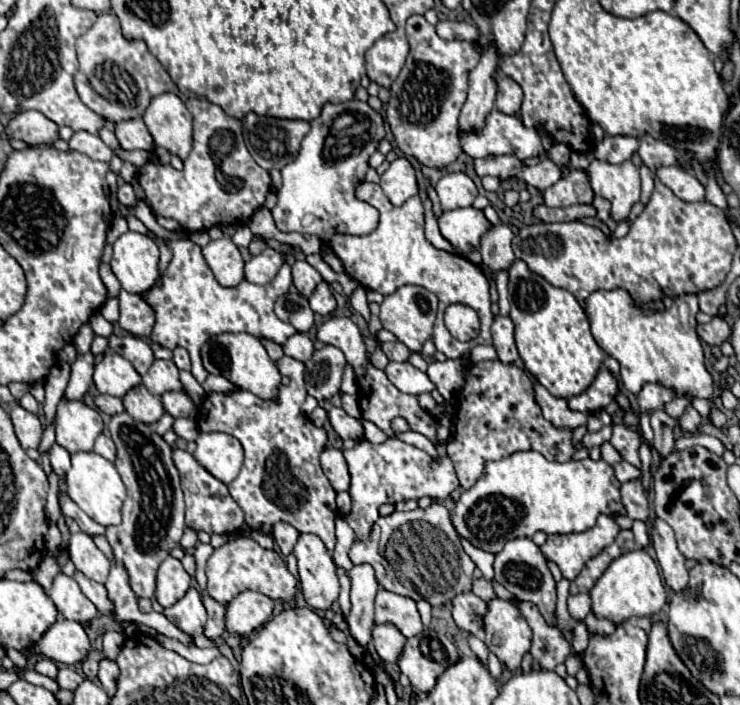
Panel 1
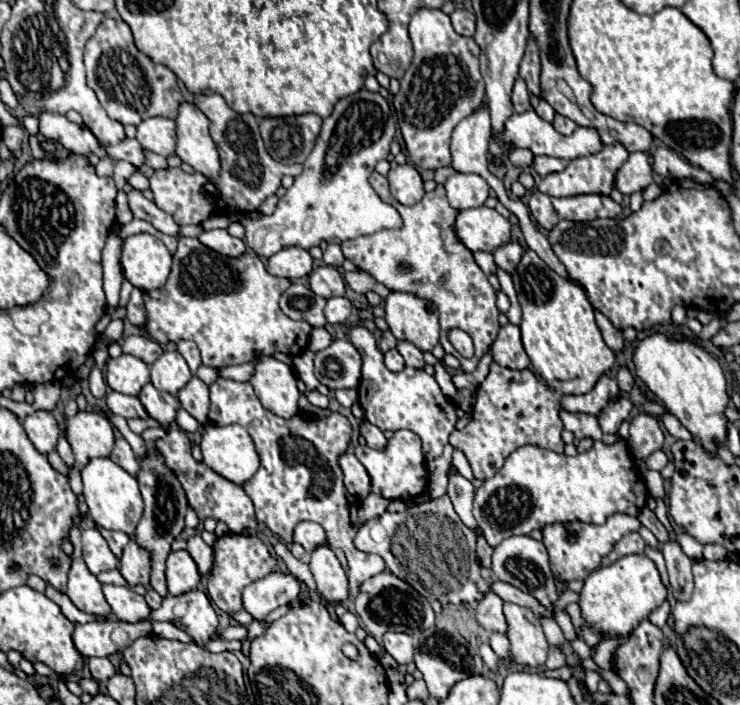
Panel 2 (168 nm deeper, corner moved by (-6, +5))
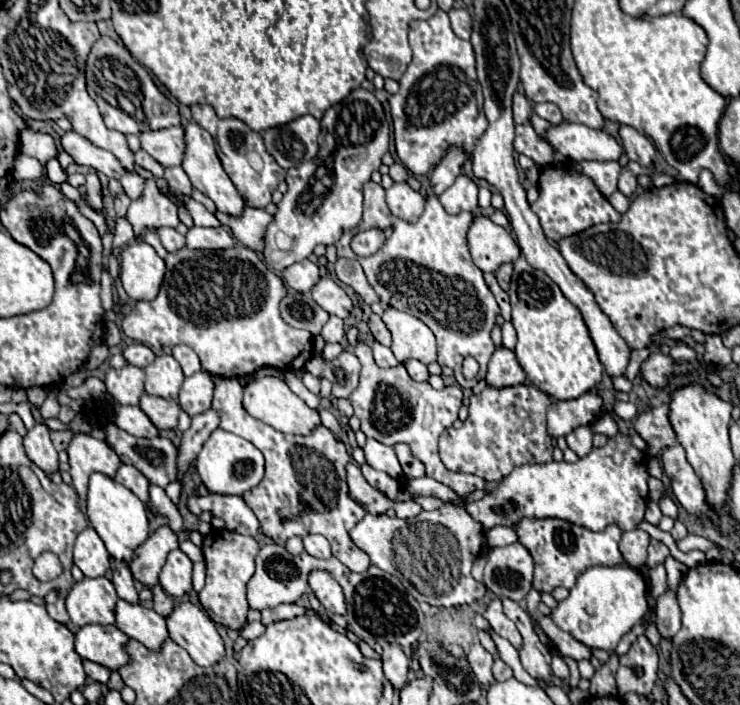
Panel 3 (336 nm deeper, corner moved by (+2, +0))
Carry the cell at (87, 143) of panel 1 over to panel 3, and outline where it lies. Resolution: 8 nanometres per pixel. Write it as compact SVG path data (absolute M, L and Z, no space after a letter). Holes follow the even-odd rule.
M136 151L136 155L134 155L134 161L136 161L136 165L140 165L140 167L144 167L144 169L148 169L150 173L154 173L154 177L162 177L164 175L164 167L160 167L160 163L156 163L146 151Z

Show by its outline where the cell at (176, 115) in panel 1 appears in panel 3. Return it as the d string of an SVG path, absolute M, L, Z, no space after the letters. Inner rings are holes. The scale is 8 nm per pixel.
M190 121L188 125L184 125L184 145L186 145L186 149L184 149L182 169L190 177L192 185L196 189L200 189L204 195L208 195L216 203L218 211L224 211L224 213L230 213L230 215L240 215L242 209L244 209L244 201L236 193L236 187L228 179L228 175L224 175L222 163L220 163L220 159L216 155L216 147L214 147L212 135L206 129L202 129L196 121Z

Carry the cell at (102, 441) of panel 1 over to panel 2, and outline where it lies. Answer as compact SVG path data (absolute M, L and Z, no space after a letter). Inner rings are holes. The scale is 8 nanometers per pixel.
M122 436L116 438L116 444L114 444L114 450L112 450L110 460L116 462L118 466L122 466L132 476L136 476L140 472L140 464L138 464L138 460L136 460L130 444Z

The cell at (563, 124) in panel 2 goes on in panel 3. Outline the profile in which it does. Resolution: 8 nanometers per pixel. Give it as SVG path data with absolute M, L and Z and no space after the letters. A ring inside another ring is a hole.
M538 103L538 105L534 105L534 113L538 113L542 119L550 121L552 125L560 125L562 123L560 109L554 103Z

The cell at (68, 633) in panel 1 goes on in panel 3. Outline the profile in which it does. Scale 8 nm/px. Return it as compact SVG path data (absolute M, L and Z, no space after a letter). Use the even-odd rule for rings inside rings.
M84 625L78 629L74 647L82 659L100 663L108 669L120 669L128 663L128 635L114 625Z

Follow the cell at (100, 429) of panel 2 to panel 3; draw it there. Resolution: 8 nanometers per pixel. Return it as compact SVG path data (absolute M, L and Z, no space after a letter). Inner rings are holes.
M74 433L66 453L70 457L72 485L78 491L82 501L86 499L90 473L100 471L108 477L114 477L116 467L120 465L120 459L118 459L116 451L106 441L94 439L88 433Z

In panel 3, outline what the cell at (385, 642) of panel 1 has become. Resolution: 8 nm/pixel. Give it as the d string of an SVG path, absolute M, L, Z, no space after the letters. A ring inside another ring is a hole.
M396 645L384 647L382 663L384 663L386 679L394 685L394 689L402 689L404 683L406 683L408 667L410 667L410 659L404 655L404 651L400 647L396 647Z

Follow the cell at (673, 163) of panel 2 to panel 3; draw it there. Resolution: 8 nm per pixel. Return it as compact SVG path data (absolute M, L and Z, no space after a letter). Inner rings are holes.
M622 125L620 127L620 137L624 141L624 149L626 149L628 159L640 163L642 167L654 165L656 149L654 149L652 141L646 135L642 135L640 131L636 131L636 129L628 127L628 125Z

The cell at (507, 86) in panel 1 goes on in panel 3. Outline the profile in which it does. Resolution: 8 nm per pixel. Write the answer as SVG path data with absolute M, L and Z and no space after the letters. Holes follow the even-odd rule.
M514 93L514 123L516 125L528 125L532 115L532 105L522 93Z

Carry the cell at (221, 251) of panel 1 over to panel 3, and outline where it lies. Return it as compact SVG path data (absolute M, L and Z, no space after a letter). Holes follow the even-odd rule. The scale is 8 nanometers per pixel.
M192 227L186 233L188 249L230 249L232 245L234 245L234 239L224 227L218 227L218 229Z

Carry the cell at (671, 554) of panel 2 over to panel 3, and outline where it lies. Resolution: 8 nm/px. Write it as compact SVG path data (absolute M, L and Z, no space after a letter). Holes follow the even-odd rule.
M666 589L664 595L658 597L656 603L656 625L662 637L672 637L678 629L680 629L680 605L678 605L678 597L676 591Z

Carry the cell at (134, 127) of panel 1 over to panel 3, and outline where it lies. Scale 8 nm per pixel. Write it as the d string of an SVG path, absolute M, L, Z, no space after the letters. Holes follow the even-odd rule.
M168 127L158 131L144 131L140 133L140 147L162 167L180 165L184 155L184 129Z

